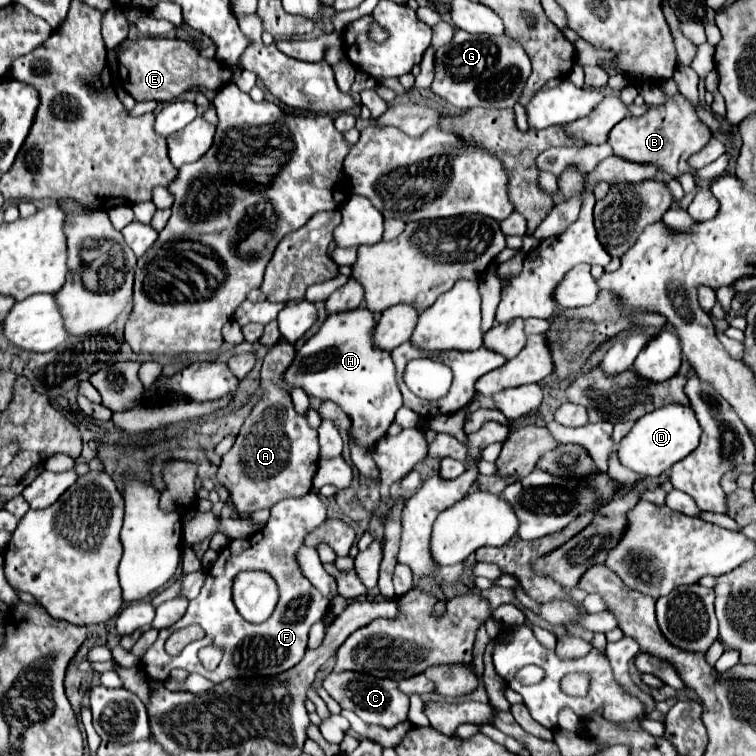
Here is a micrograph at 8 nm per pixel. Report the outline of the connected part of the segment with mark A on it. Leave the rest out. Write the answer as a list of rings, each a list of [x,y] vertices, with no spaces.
[[[286,340],[278,342],[264,356],[260,370],[262,400],[258,400],[258,404],[250,410],[230,452],[222,456],[216,478],[230,490],[234,508],[240,514],[272,508],[280,500],[304,496],[312,488],[320,454],[318,434],[308,424],[308,420],[294,410],[290,392],[284,390],[284,374],[294,356],[296,350]]]

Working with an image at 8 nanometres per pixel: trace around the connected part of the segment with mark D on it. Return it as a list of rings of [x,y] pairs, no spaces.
[[[666,404],[654,412],[644,414],[618,446],[618,458],[630,470],[642,476],[658,476],[672,468],[678,460],[686,458],[700,444],[702,428],[688,404]]]

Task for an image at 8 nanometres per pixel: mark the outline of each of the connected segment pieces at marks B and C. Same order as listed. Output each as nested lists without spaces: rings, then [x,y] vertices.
[[[676,94],[672,100],[668,100],[668,104],[664,106],[650,106],[650,110],[642,116],[628,116],[624,120],[620,120],[620,124],[616,124],[610,130],[608,136],[608,144],[612,146],[614,154],[626,162],[634,162],[634,164],[654,164],[660,172],[668,174],[674,180],[680,180],[682,174],[690,174],[696,182],[698,188],[708,190],[712,180],[704,180],[698,176],[696,168],[692,168],[688,164],[688,158],[696,152],[702,150],[702,146],[706,146],[710,138],[710,130],[698,120],[694,108],[690,106],[690,102]]]
[[[358,672],[328,674],[324,680],[324,690],[346,710],[356,712],[366,724],[378,724],[384,728],[394,728],[408,720],[408,696],[400,692],[398,682],[390,678],[374,678]]]

